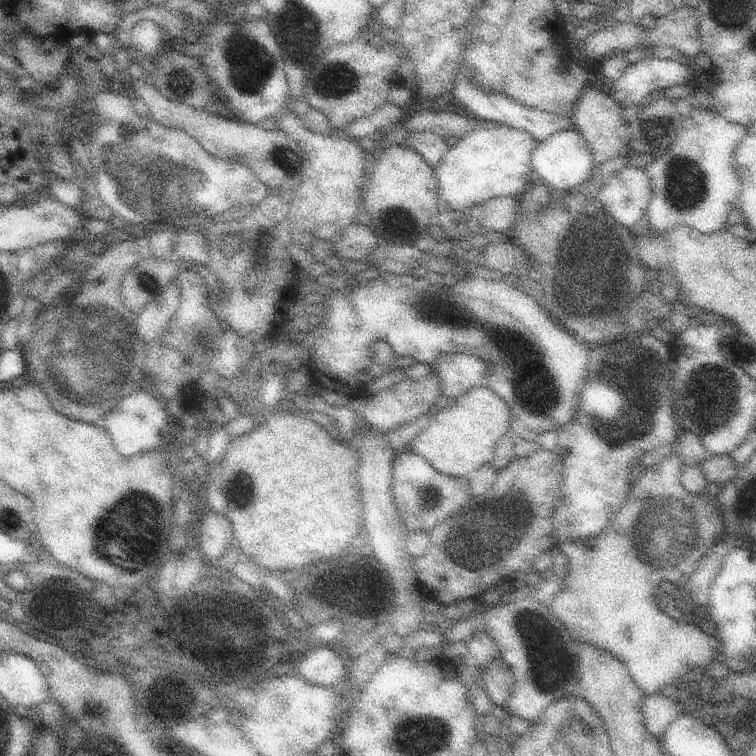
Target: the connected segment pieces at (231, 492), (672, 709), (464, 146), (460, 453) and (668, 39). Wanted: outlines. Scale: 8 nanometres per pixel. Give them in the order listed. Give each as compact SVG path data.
M291 396L283 398L277 410L257 428L239 434L229 440L227 452L221 458L221 482L225 482L225 496L229 506L227 520L231 522L233 536L239 550L255 562L263 572L279 574L291 570L299 574L317 562L329 562L331 558L355 554L369 556L365 548L365 536L361 532L365 510L361 506L361 454L355 448L341 446L329 438L323 426L309 420L309 414L299 410Z
M655 692L651 696L645 696L643 720L645 720L645 726L647 726L649 734L663 746L663 732L687 708L689 708L687 702L685 702L685 706L681 706L675 698L663 696L663 692Z
M479 120L477 126L457 140L455 146L447 150L435 176L439 180L439 202L441 208L451 212L467 212L471 206L483 204L491 198L521 198L529 188L527 174L533 170L531 154L537 140L523 130L513 126Z
M483 384L453 398L443 410L431 414L429 426L421 430L419 436L411 442L411 450L423 456L437 472L465 478L467 474L493 462L493 452L499 438L507 436L509 432L511 412L503 404L503 400Z
M681 6L677 10L671 10L669 14L661 16L655 20L655 26L651 30L643 30L641 24L635 24L635 22L613 22L611 26L607 24L601 24L601 26L595 26L593 28L593 34L585 38L585 42L581 44L581 52L583 56L589 56L593 58L595 62L601 62L605 56L611 56L613 52L631 52L635 46L639 48L675 48L679 50L687 64L693 64L697 54L703 52L701 50L701 34L699 34L699 10L697 8L691 8L691 6Z

